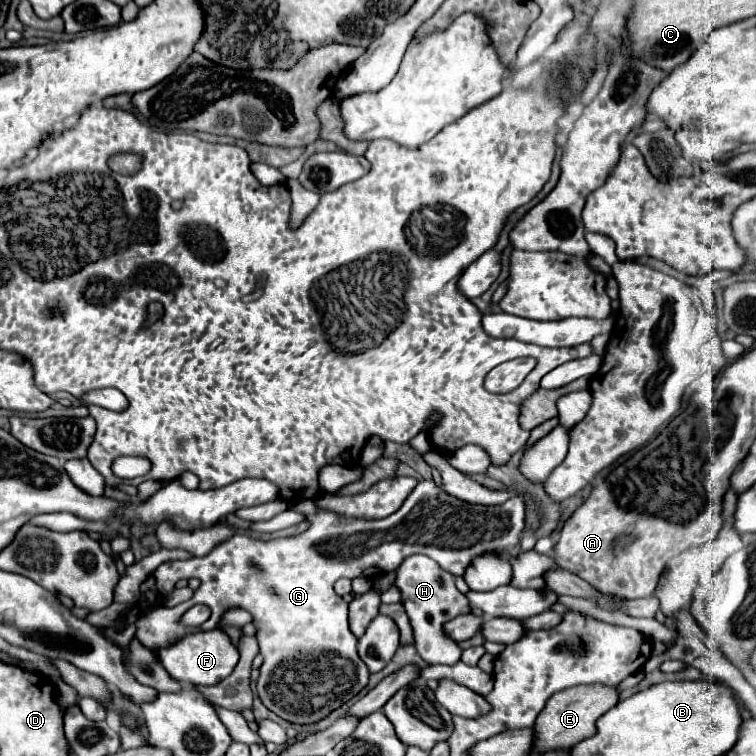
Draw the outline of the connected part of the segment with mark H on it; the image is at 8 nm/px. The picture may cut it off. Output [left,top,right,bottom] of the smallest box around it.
[394,554,470,664]

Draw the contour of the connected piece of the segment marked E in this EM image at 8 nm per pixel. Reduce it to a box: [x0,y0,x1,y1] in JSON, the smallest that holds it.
[534,686,618,752]

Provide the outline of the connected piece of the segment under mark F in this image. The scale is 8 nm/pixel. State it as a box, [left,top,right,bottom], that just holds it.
[158,628,238,686]

